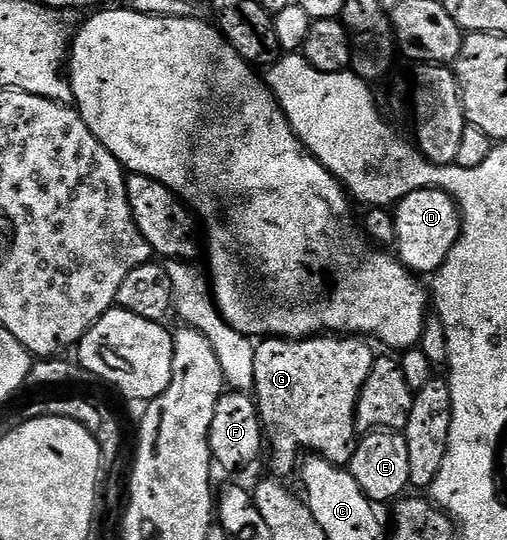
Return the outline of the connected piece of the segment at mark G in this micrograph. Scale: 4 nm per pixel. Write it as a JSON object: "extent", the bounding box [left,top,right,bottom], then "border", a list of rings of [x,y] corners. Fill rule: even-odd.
{"extent":[253,334,376,478],"border":[[[323,334],[321,336],[308,336],[304,340],[283,340],[281,338],[262,338],[257,341],[255,350],[255,384],[253,395],[256,397],[258,406],[258,417],[262,420],[262,430],[265,443],[268,445],[268,456],[270,452],[270,468],[275,477],[286,478],[290,471],[297,469],[300,457],[303,453],[323,456],[328,462],[339,466],[349,465],[354,446],[356,443],[356,429],[354,426],[354,415],[356,414],[356,402],[360,398],[360,390],[364,382],[368,382],[368,374],[374,368],[376,352],[369,348],[365,339],[345,334]]]}

